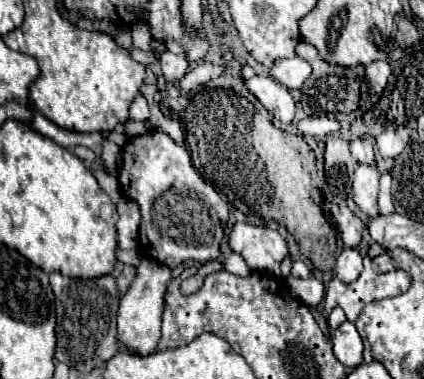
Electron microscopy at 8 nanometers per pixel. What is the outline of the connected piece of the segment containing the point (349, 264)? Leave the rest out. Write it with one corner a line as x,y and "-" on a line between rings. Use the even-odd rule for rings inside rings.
343,248
343,252
337,258
337,266
335,266
335,276
343,282
353,282
359,278
363,270
363,262
361,262
361,254
355,248

